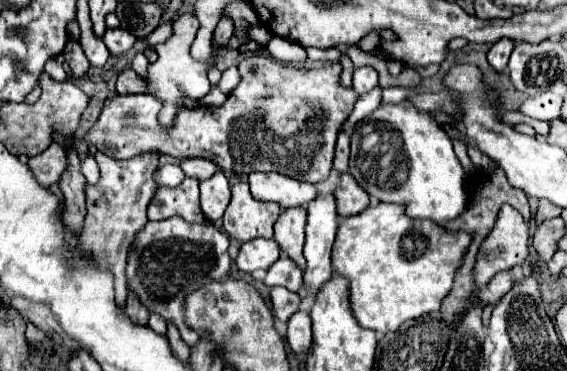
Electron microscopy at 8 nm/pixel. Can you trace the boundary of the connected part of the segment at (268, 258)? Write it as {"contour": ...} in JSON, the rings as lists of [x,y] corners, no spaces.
{"contour":[[[253,239],[243,243],[235,265],[243,273],[253,273],[255,269],[269,269],[281,257],[279,245],[273,239]]]}

